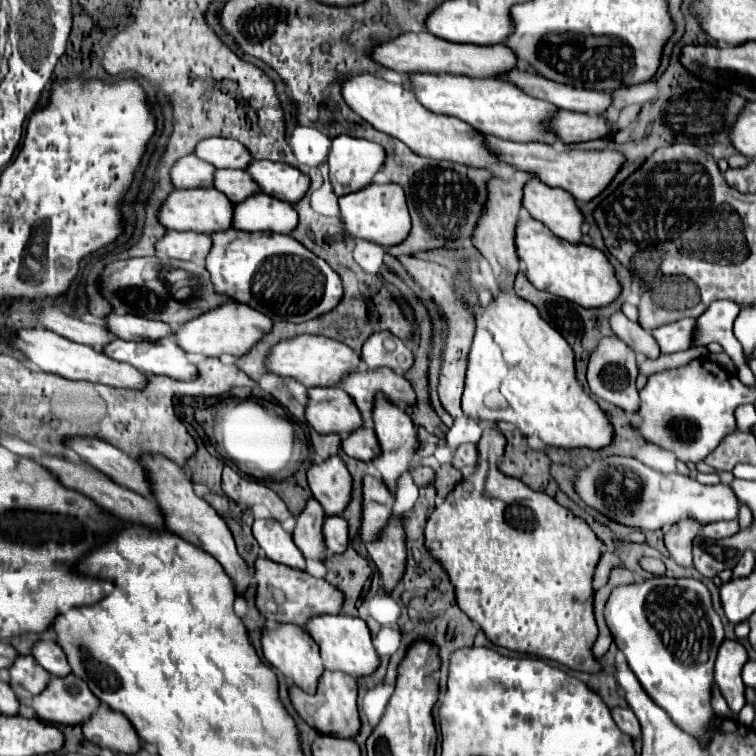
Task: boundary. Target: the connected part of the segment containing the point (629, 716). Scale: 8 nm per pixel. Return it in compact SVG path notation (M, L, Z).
M614 708L612 710L612 718L618 724L618 728L628 734L632 740L640 740L642 738L642 730L638 724L638 718L634 716L634 712L630 708Z

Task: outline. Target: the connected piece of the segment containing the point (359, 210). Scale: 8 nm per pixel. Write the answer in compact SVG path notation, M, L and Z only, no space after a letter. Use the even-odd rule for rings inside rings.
M370 184L358 192L340 196L338 204L340 204L344 228L354 238L364 238L376 244L394 246L404 242L404 238L408 238L410 234L412 220L408 214L406 194L398 184Z

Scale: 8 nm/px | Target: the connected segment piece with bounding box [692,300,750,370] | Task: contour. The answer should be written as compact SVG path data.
M716 300L708 306L708 310L698 318L696 340L692 346L706 346L708 342L718 342L724 352L736 364L736 370L750 370L744 364L744 352L740 342L732 334L732 324L740 314L740 304L734 300Z

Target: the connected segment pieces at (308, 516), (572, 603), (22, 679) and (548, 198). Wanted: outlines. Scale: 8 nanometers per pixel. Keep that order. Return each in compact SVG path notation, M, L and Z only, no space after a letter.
M310 498L302 514L298 516L298 526L294 530L294 542L302 550L306 560L316 560L316 562L326 562L328 558L328 548L324 542L322 534L322 524L324 524L324 508Z
M498 428L482 432L476 472L458 482L448 498L434 508L426 522L426 548L446 568L462 612L476 622L496 646L554 660L576 672L600 674L604 666L594 658L592 646L598 638L594 620L594 570L602 556L602 540L572 510L560 506L552 496L534 492L516 478L504 476L496 468L496 458L504 454L506 438Z
M18 656L14 666L10 668L10 684L28 690L38 696L48 686L52 674L40 668L40 664L32 656Z
M534 178L524 188L524 202L530 216L548 226L558 238L582 244L584 214L580 212L572 194L560 188L546 186Z

